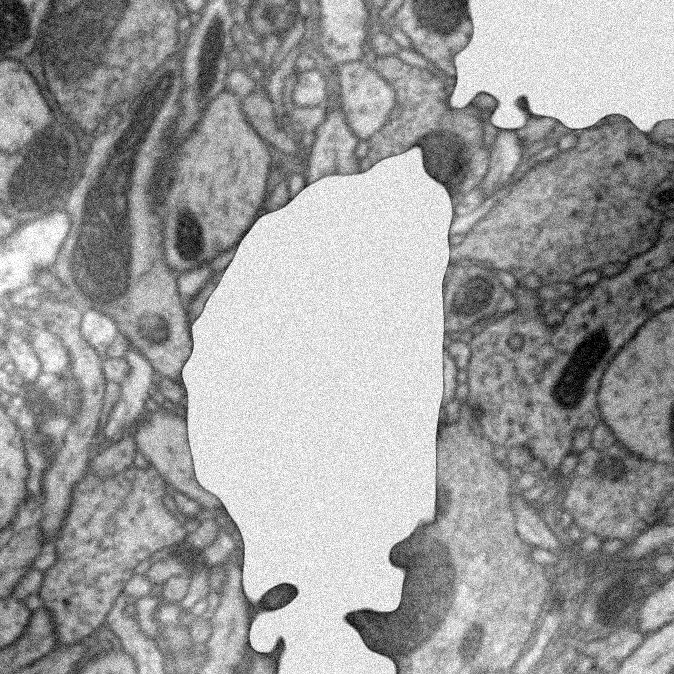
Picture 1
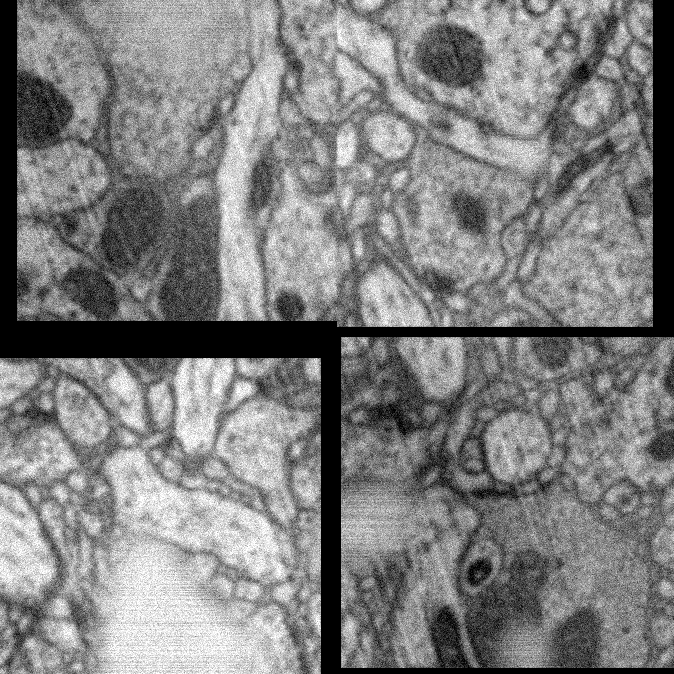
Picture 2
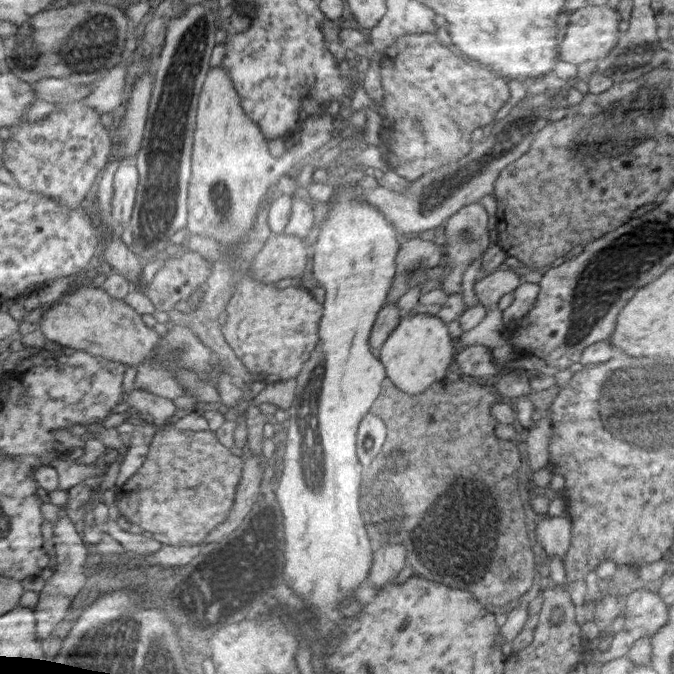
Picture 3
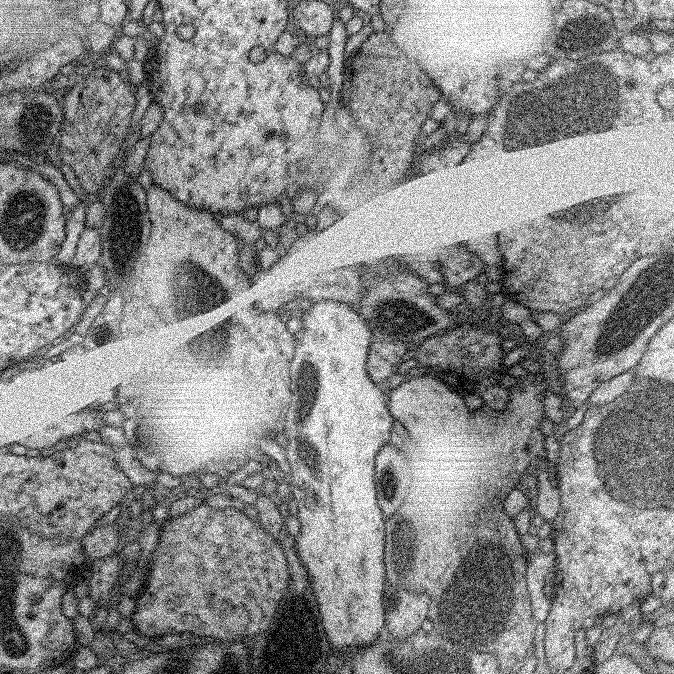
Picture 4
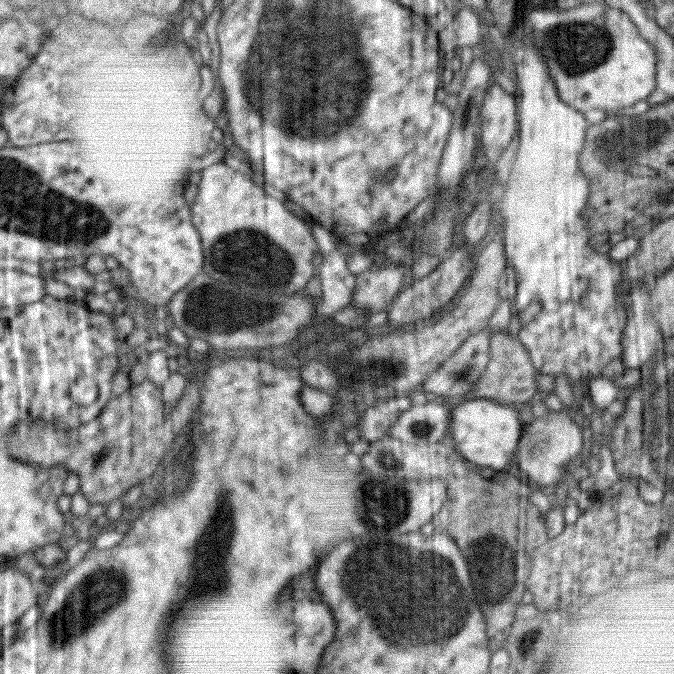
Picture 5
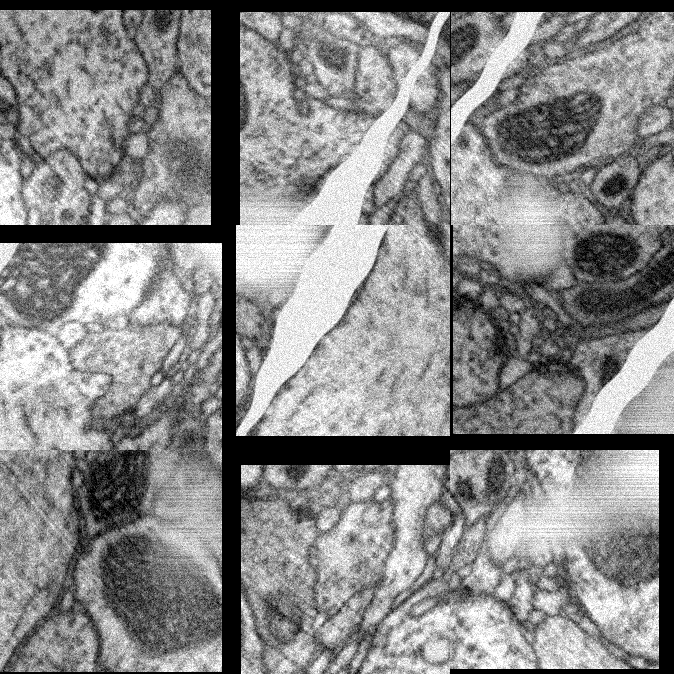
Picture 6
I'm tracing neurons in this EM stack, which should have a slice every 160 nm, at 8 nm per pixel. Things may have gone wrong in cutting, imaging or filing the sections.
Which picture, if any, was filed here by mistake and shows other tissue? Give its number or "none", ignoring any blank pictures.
none

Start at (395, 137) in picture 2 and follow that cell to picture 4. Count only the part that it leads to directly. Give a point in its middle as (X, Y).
(315, 19)

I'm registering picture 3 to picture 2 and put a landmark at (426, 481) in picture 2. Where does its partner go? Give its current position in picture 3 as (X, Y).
(322, 366)

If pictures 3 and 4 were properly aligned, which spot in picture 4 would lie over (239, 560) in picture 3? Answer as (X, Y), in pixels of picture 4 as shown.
(281, 649)

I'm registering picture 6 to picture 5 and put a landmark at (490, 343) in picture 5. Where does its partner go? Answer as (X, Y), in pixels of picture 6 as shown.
(667, 93)

